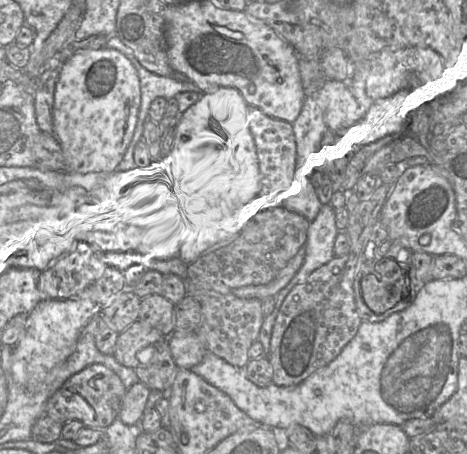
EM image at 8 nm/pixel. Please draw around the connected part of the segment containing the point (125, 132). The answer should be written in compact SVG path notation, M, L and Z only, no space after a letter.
M115 49L86 50L66 61L56 84L53 132L61 145L67 173L115 174L137 124L141 104L140 81L130 60Z

